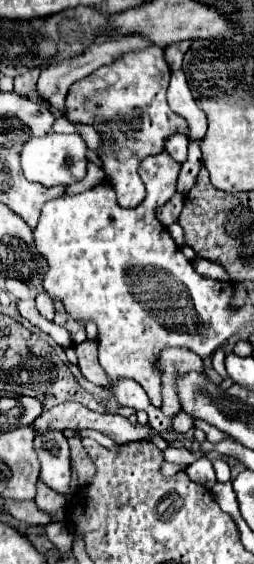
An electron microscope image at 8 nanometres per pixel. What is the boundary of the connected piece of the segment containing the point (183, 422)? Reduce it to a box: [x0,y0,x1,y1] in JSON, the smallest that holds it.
[172,411,194,433]

